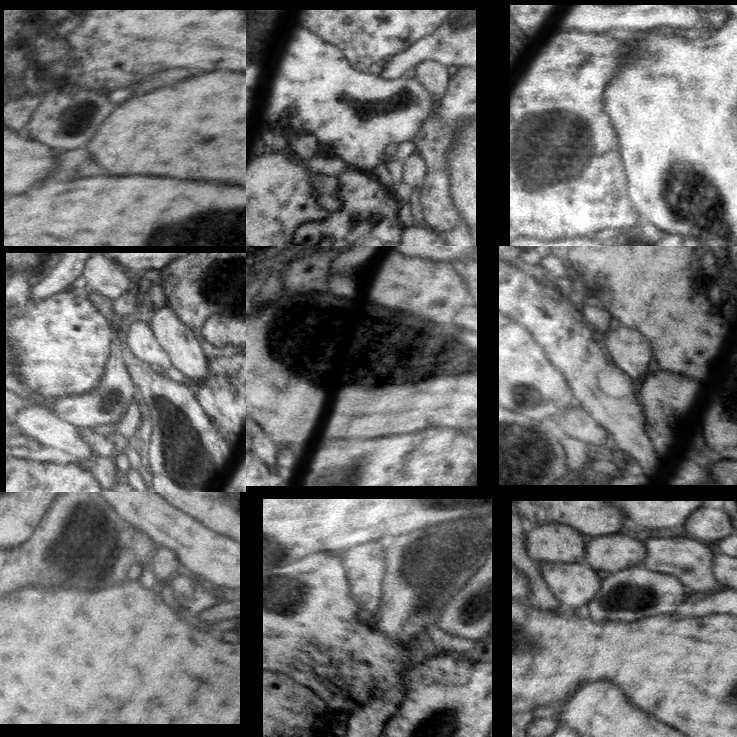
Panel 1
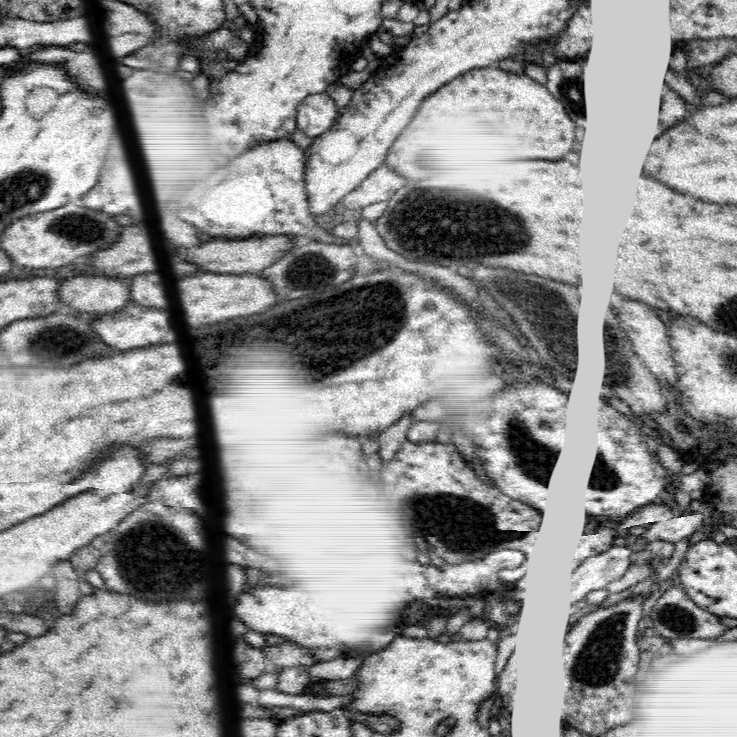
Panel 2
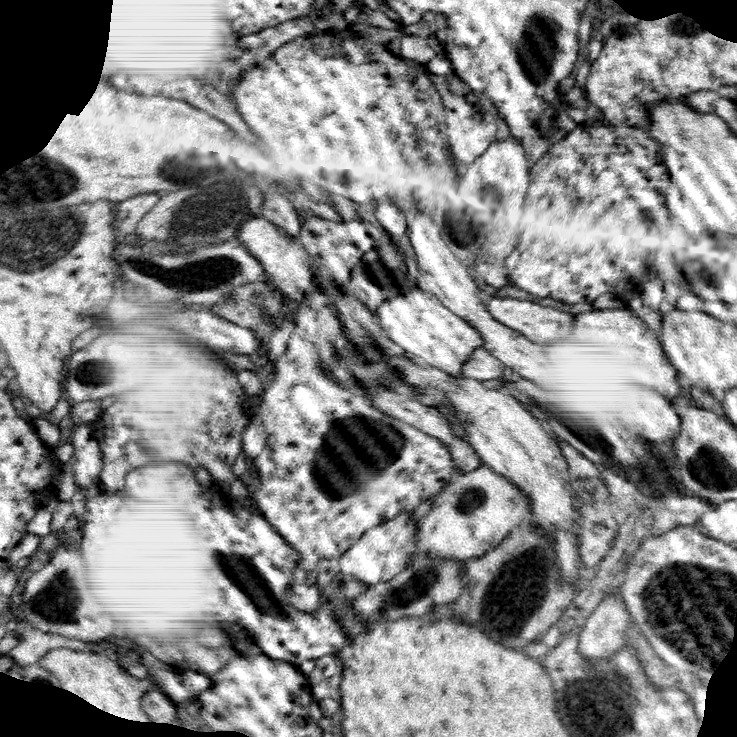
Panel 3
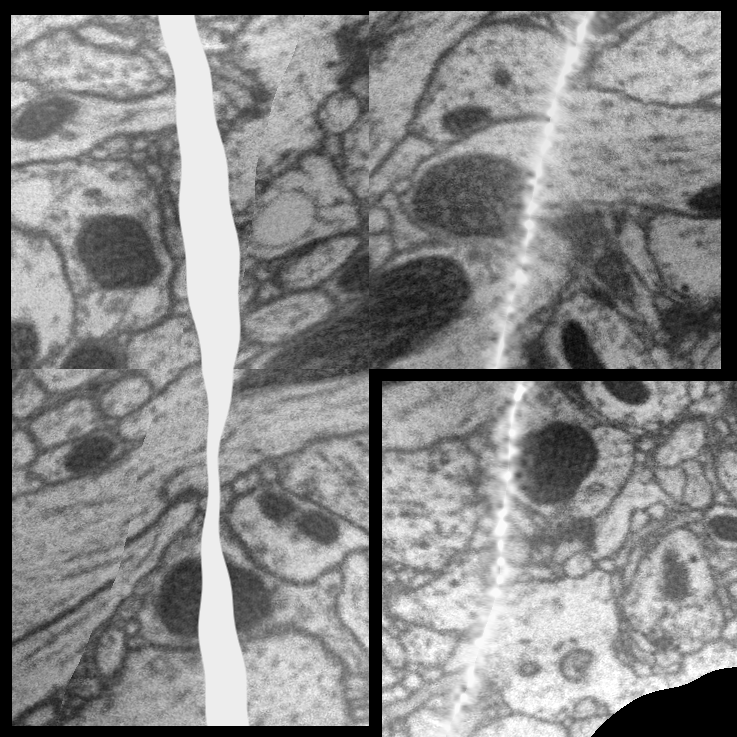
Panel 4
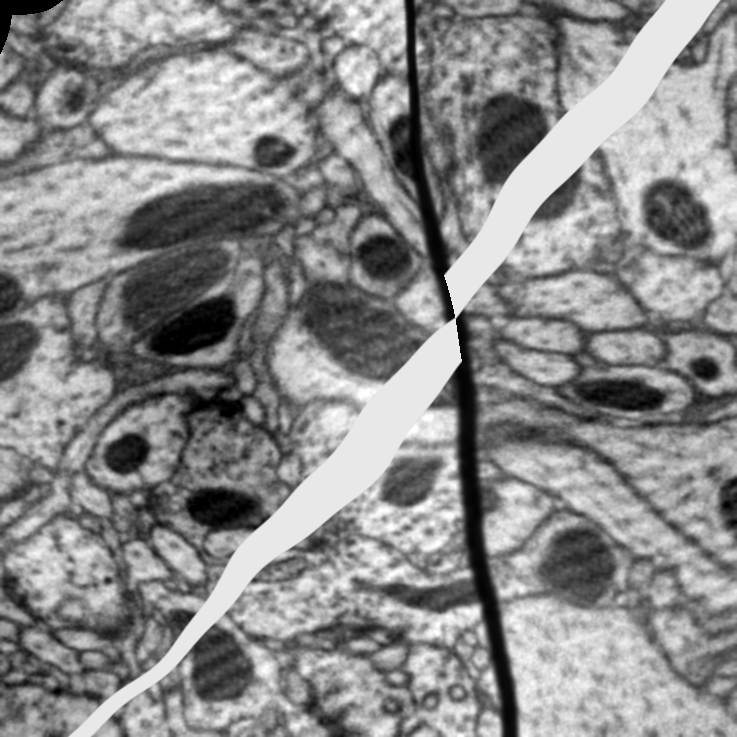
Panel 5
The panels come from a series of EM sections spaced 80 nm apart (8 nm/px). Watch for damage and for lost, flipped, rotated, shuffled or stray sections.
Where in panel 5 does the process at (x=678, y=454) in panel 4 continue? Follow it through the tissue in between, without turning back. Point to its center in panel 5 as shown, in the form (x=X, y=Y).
(x=94, y=501)

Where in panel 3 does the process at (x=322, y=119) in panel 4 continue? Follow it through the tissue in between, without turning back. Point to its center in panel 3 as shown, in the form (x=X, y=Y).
(x=471, y=132)

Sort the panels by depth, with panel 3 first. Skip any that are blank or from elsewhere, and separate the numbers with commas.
3, 5, 1, 2, 4

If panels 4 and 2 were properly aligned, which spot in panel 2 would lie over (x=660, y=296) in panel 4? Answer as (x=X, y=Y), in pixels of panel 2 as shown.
(x=683, y=404)

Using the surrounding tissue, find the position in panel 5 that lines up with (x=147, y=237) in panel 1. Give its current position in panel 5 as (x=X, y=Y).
(x=143, y=214)

